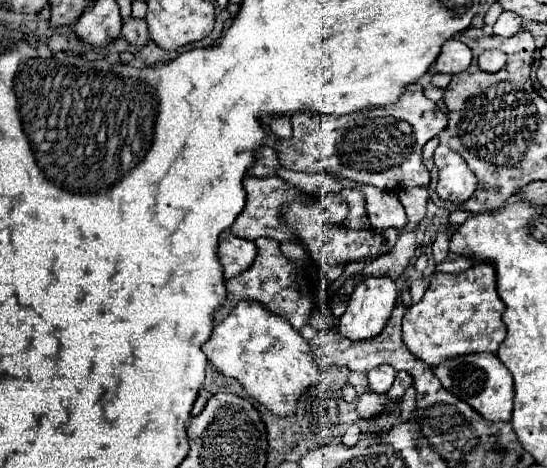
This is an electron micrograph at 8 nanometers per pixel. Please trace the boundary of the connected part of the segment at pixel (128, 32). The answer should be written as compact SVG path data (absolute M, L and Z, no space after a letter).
M129 17L123 21L123 31L121 35L135 47L143 47L149 39L149 31L147 31L147 21L145 19L137 19L137 17Z

